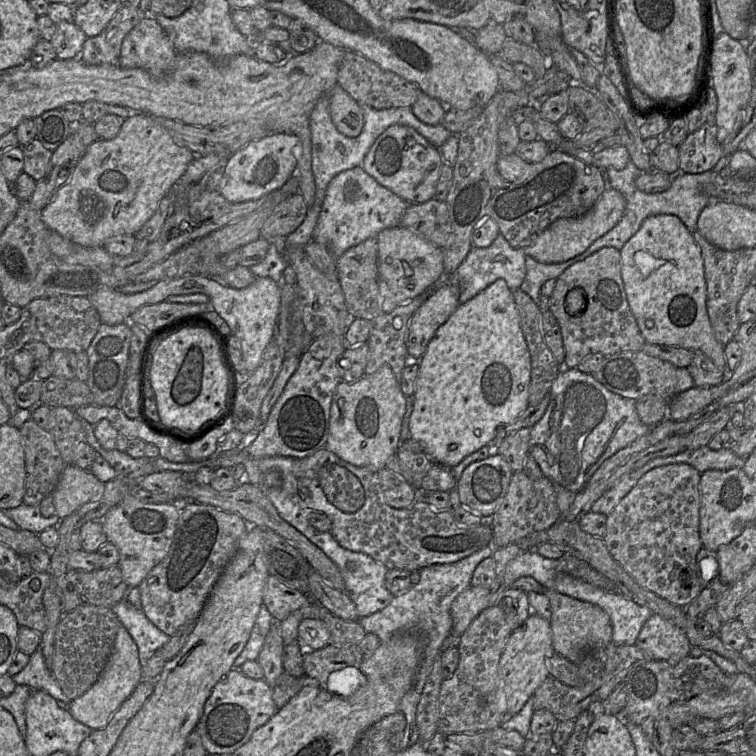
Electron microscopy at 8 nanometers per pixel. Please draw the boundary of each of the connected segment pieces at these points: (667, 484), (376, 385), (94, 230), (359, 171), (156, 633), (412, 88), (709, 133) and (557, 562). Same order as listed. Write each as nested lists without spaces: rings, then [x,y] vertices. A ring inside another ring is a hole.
[[[686,463],[649,470],[607,515],[606,532],[602,537],[613,559],[641,587],[682,608],[694,601],[704,587],[696,572],[696,557],[702,548],[699,535],[700,476],[701,473]]]
[[[382,365],[375,373],[365,374],[355,382],[348,383],[342,380],[332,401],[329,436],[325,448],[355,466],[377,470],[386,468],[387,460],[396,454],[400,445],[400,431],[405,413],[406,396],[389,365]]]
[[[133,113],[124,120],[115,138],[97,139],[87,148],[71,176],[40,211],[41,219],[48,229],[85,247],[103,246],[112,237],[136,234],[154,214],[162,198],[179,181],[195,157],[188,148],[176,143],[170,133],[152,116]]]
[[[362,165],[337,174],[329,183],[312,240],[328,247],[335,257],[386,228],[400,225],[409,203],[379,184]]]
[[[126,598],[118,602],[112,610],[137,644],[140,664],[144,667],[171,637],[156,627],[142,609],[134,607]]]
[[[347,51],[338,71],[338,84],[358,103],[374,109],[412,107],[421,89],[396,73],[386,71],[357,52]]]
[[[707,122],[688,134],[678,146],[679,172],[698,174],[712,171],[723,157],[722,145],[716,136],[717,126]]]
[[[526,550],[507,564],[504,583],[508,588],[520,577],[530,576],[546,590],[554,590],[554,578],[558,573],[565,573],[563,559],[548,559],[535,550]]]

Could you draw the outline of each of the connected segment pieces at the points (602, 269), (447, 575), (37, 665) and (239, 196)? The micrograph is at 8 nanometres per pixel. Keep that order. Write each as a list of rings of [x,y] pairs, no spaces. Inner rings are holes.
[[[602,247],[568,267],[556,279],[553,292],[549,296],[549,307],[562,334],[564,368],[576,368],[585,358],[595,353],[609,356],[640,351],[646,343],[630,310],[621,275],[620,251],[614,247]],[[575,287],[582,288],[586,296],[581,310],[584,312],[573,316],[565,309],[565,297]]]
[[[488,545],[481,550],[457,561],[447,564],[433,564],[420,570],[418,584],[406,592],[395,596],[392,602],[383,610],[359,619],[367,633],[377,635],[381,642],[388,641],[398,633],[415,634],[420,641],[420,662],[412,687],[401,698],[399,711],[406,719],[406,727],[401,741],[401,750],[421,742],[416,721],[417,706],[426,681],[432,671],[434,660],[443,642],[452,633],[453,619],[451,606],[457,596],[471,586],[471,578],[477,565],[484,559],[492,557],[495,547]]]
[[[40,647],[30,656],[29,663],[12,678],[16,685],[30,686],[33,691],[43,690],[66,704],[72,701],[62,692],[56,678],[47,667]]]
[[[291,133],[272,134],[248,143],[228,159],[224,170],[227,182],[220,193],[230,202],[241,203],[260,199],[280,189],[296,174],[300,148],[301,140]]]

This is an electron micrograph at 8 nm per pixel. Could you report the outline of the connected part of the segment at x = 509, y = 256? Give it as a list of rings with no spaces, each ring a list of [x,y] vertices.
[[[499,233],[490,246],[486,248],[473,246],[464,261],[446,281],[453,282],[459,287],[459,304],[467,302],[497,279],[504,279],[510,290],[515,291],[519,289],[526,275],[525,257],[523,248],[512,247]]]

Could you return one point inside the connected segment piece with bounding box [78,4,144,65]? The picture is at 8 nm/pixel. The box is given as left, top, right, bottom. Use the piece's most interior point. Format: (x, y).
(105, 48)

